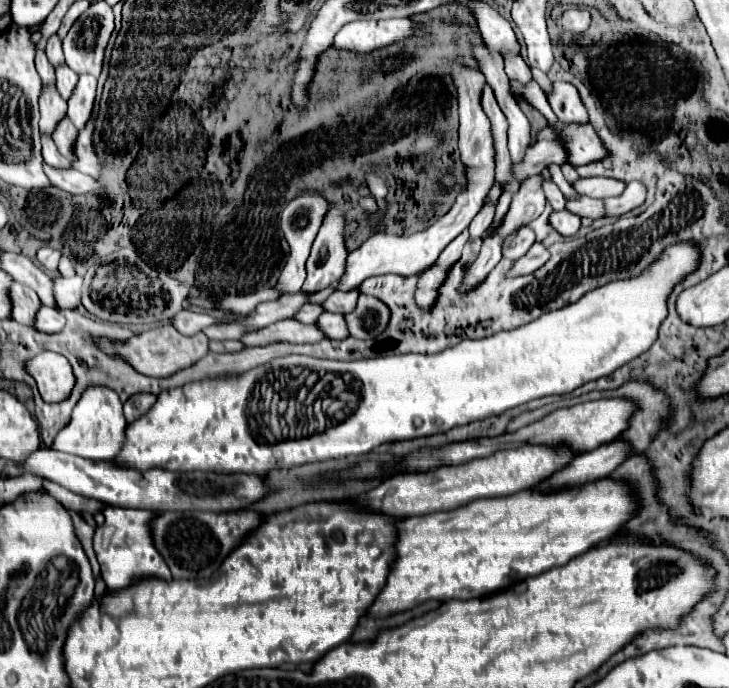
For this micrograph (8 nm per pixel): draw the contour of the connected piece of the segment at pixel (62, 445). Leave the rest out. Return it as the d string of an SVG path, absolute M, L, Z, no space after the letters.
M88 385L74 407L72 421L64 429L60 429L50 449L86 457L92 461L110 461L122 447L124 427L126 419L122 413L122 401L118 393L114 393L114 389L108 389L104 385Z

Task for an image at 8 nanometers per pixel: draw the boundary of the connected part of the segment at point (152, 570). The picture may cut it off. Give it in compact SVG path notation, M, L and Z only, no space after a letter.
M106 507L104 509L104 525L96 527L94 535L94 551L102 569L102 577L108 589L128 587L136 577L162 577L172 579L170 569L164 557L154 547L150 519L156 517L154 511L146 509L122 509L122 507Z

